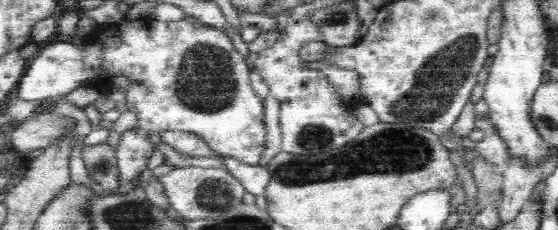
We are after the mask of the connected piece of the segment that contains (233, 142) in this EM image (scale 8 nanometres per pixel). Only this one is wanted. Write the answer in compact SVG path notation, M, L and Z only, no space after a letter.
M148 16L132 22L123 20L122 22L115 22L115 24L108 24L106 27L103 26L103 28L97 27L87 35L86 44L83 44L81 48L66 41L54 41L44 48L41 48L41 52L38 52L38 54L28 61L25 74L19 79L17 95L20 100L25 100L27 102L35 102L39 100L47 102L51 99L66 96L68 93L76 90L76 88L89 84L87 83L89 80L91 80L91 82L93 82L92 84L97 86L101 91L99 74L97 74L97 67L99 66L99 68L105 72L105 74L101 74L101 76L103 76L103 78L101 78L101 82L103 82L105 86L107 86L107 80L111 82L111 88L105 88L105 91L103 92L104 95L110 93L113 88L120 88L121 91L125 93L127 108L131 109L131 111L135 112L135 115L137 115L137 124L135 124L133 130L121 133L119 143L115 147L119 180L121 180L123 184L127 184L130 183L138 173L143 172L143 170L147 168L146 166L149 162L149 157L154 151L156 151L155 144L148 139L151 132L158 132L159 135L165 131L190 132L196 134L199 138L202 138L213 152L218 152L224 157L231 157L232 159L241 161L241 163L249 166L258 165L262 152L265 150L265 136L267 136L267 133L265 133L265 115L263 115L264 100L257 96L252 88L247 65L247 61L243 55L241 55L241 53L239 53L239 51L234 47L231 37L226 32L223 32L218 28L203 25L195 20L187 21L183 19L175 20L175 22L161 22Z

